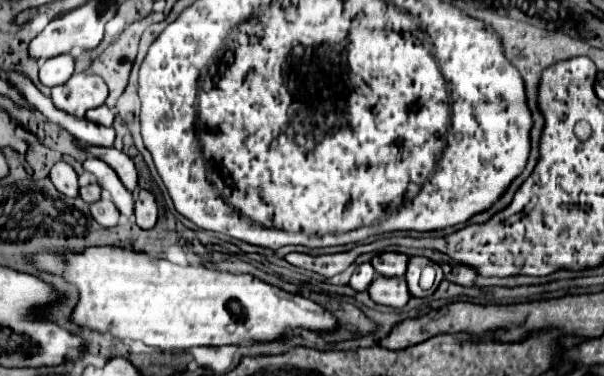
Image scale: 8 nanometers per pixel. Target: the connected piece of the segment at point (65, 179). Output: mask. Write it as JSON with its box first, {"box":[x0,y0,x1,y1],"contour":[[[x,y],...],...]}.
{"box":[51,163,79,197],"contour":[[[57,163],[51,169],[51,181],[53,185],[67,197],[77,197],[79,195],[79,185],[77,185],[77,173],[73,171],[71,165],[67,163]]]}

